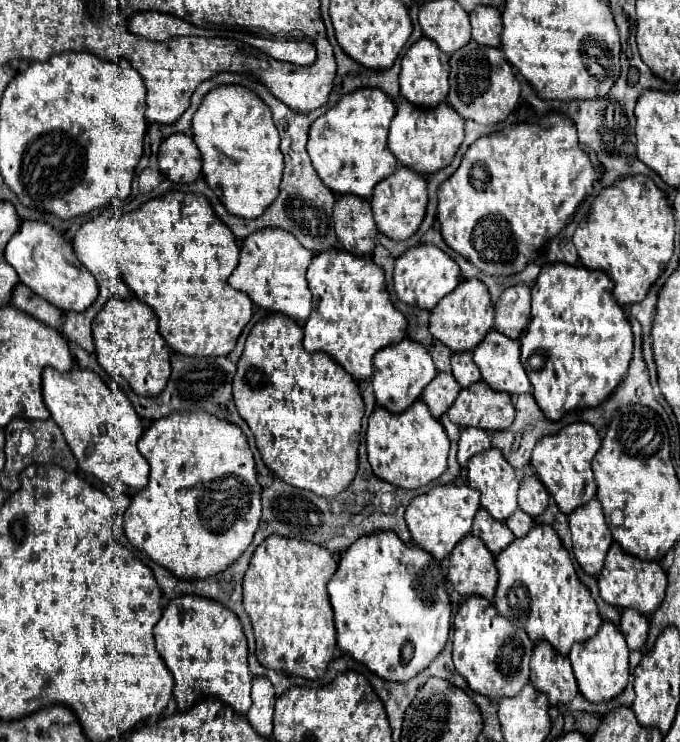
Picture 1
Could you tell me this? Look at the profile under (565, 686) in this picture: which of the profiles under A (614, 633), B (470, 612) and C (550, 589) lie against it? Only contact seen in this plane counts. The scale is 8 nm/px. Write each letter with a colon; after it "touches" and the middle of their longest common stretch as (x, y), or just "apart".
A: touches (573, 673)
B: touches (529, 661)
C: touches (552, 646)

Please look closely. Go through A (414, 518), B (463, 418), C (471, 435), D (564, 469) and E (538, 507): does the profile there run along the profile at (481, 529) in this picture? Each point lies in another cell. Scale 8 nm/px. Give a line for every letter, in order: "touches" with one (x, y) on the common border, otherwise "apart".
A: touches (472, 520)
B: apart
C: apart
D: apart
E: apart

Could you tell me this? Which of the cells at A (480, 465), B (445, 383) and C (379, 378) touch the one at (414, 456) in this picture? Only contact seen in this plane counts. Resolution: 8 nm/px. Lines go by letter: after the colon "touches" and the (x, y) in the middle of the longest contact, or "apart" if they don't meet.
A: apart
B: touches (429, 409)
C: touches (398, 412)

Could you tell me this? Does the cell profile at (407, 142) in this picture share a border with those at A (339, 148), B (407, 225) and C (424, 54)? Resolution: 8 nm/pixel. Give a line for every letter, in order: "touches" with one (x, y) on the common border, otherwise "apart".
A: touches (388, 134)
B: touches (413, 170)
C: touches (420, 106)

